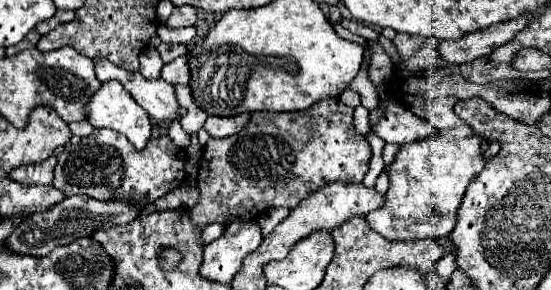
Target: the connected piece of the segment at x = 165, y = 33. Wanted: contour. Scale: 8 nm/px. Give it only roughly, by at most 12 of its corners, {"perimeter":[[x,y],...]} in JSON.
{"perimeter":[[158,25],[156,33],[164,43],[190,43],[196,27],[170,29]]}

